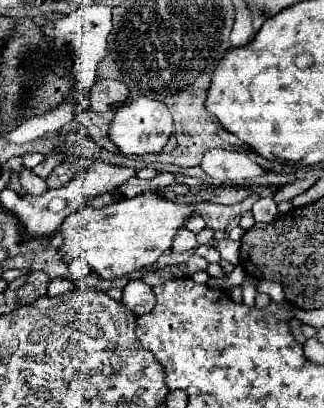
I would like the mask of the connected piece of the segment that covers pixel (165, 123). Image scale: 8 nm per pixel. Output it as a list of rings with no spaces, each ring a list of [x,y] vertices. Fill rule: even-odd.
[[[139,97],[127,105],[121,105],[111,121],[109,137],[119,147],[123,155],[145,155],[145,153],[161,153],[173,133],[173,119],[167,107],[161,101]]]

